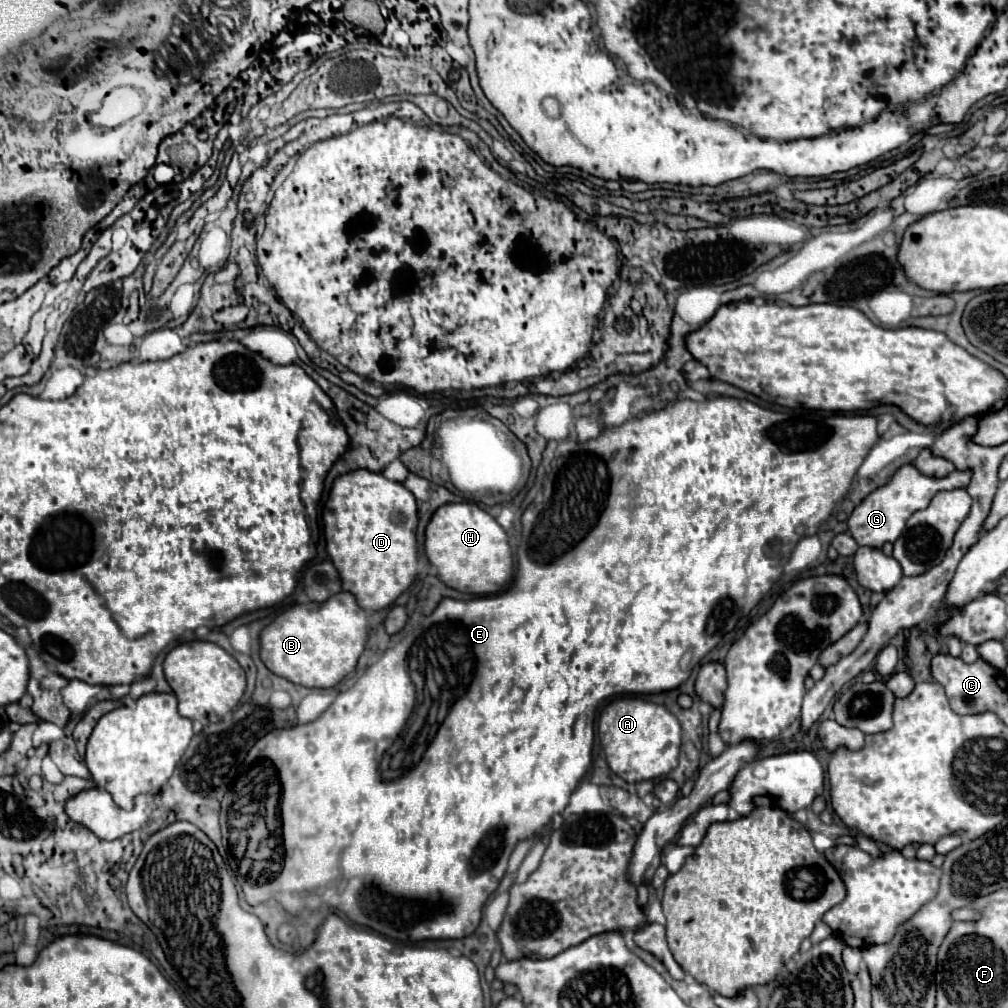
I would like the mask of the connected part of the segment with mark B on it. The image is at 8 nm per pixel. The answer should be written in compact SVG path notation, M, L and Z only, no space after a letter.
M347 591L323 603L295 605L261 631L261 661L279 677L311 689L335 687L357 667L369 635L367 615Z

